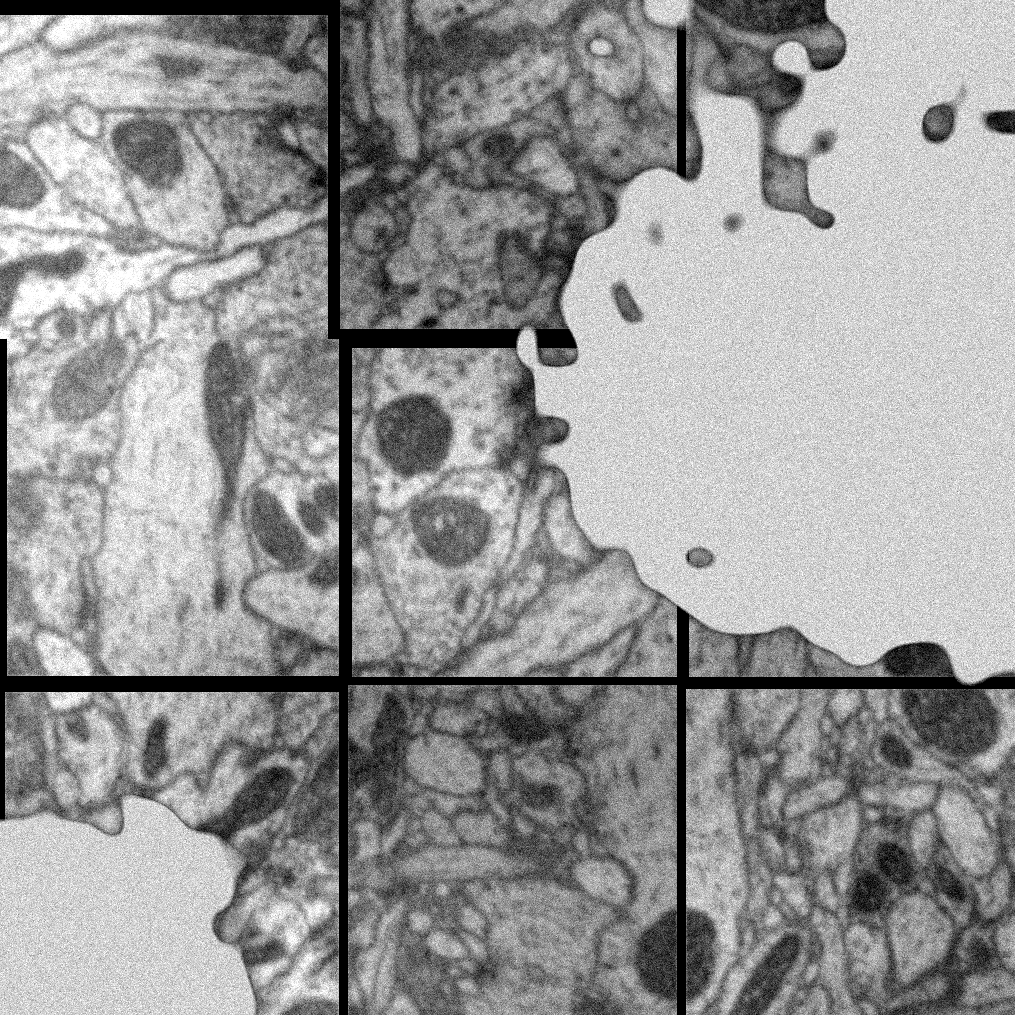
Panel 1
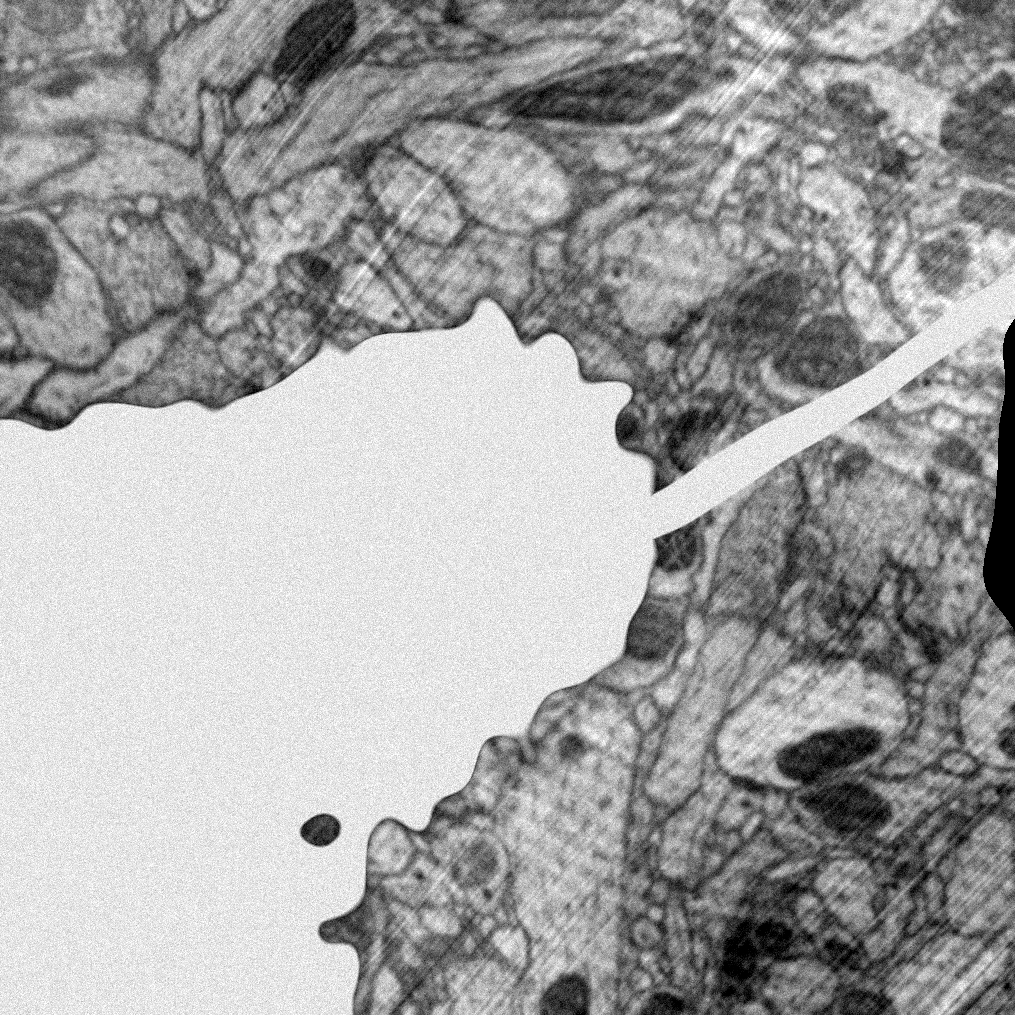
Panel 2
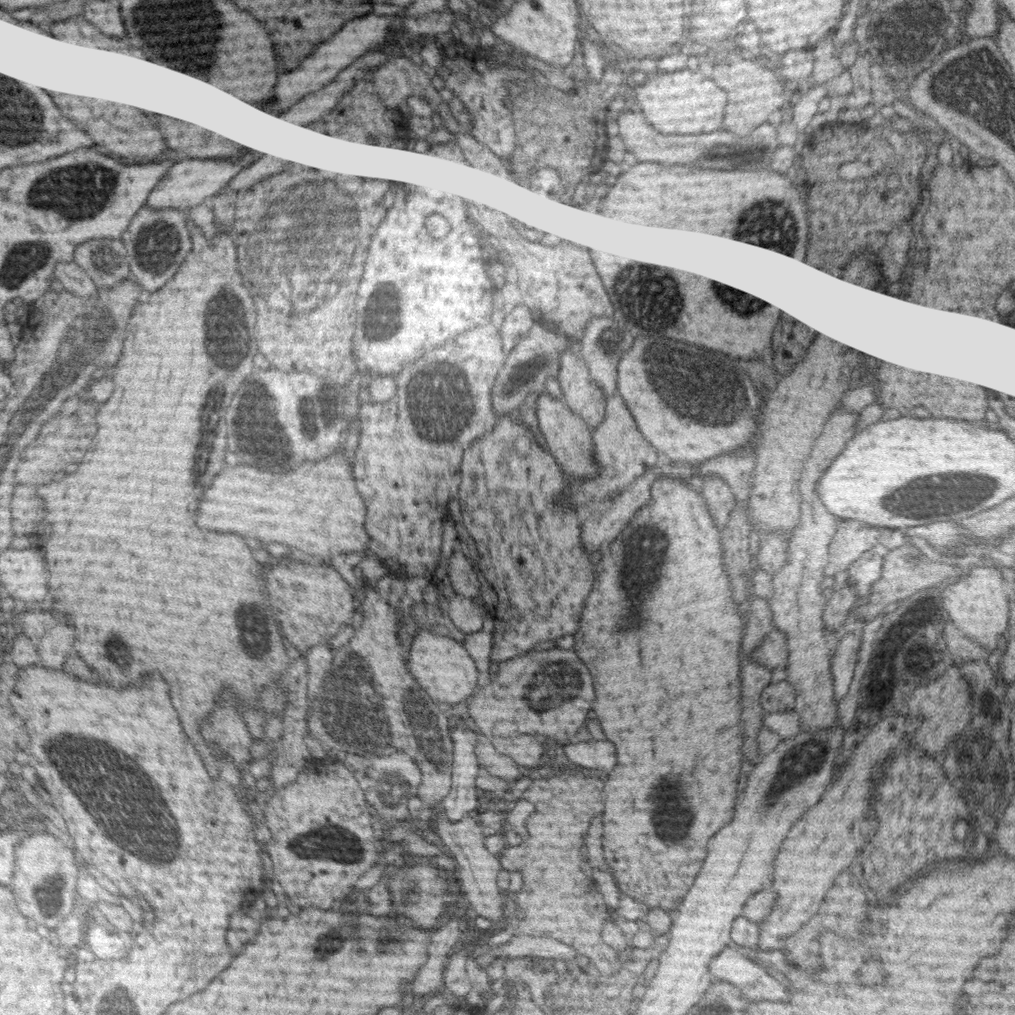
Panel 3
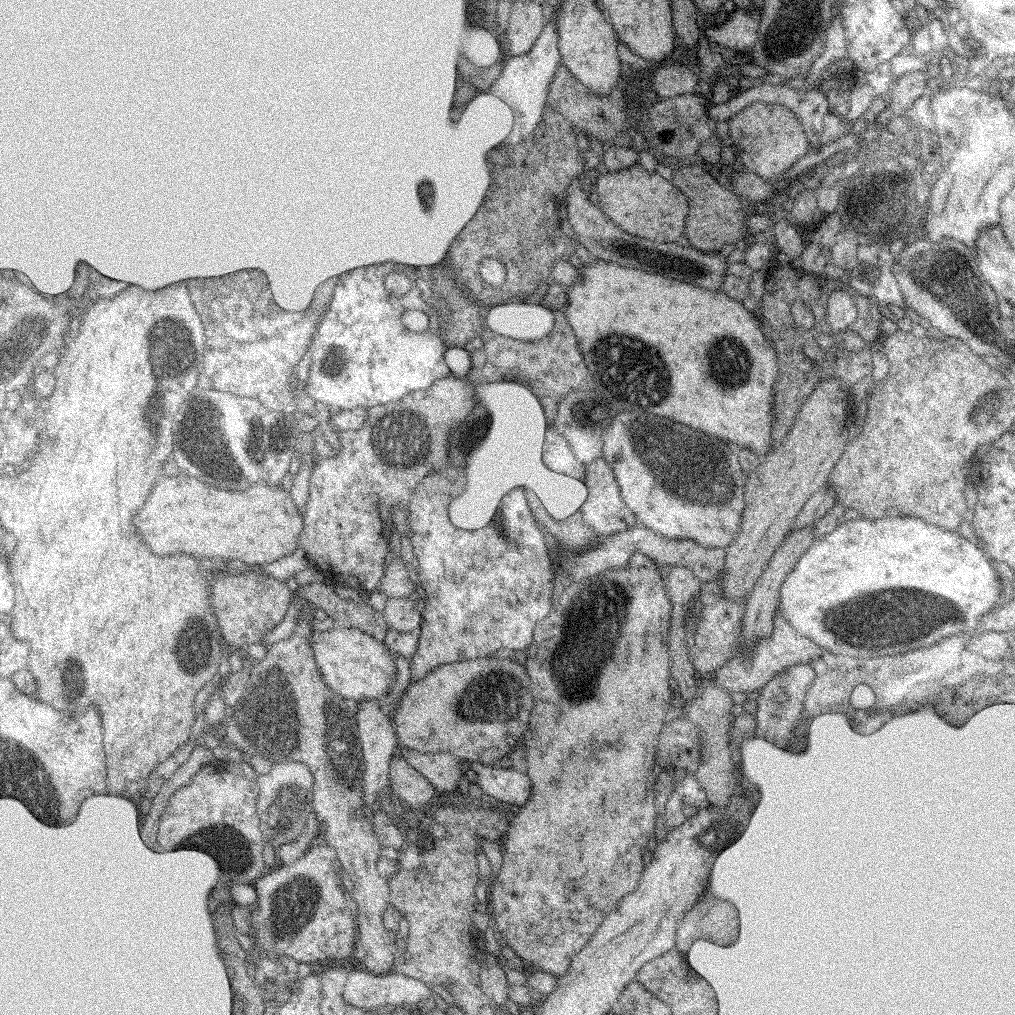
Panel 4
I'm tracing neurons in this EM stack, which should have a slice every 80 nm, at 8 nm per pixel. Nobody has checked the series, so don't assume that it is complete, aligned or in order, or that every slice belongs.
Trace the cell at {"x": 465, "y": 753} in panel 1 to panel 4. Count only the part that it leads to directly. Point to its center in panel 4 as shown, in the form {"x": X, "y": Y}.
{"x": 358, "y": 667}

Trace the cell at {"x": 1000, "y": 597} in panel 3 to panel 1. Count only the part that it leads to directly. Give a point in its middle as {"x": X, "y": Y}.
{"x": 962, "y": 826}

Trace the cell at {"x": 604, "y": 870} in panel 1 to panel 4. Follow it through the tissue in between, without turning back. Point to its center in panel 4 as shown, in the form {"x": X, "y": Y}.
{"x": 508, "y": 788}

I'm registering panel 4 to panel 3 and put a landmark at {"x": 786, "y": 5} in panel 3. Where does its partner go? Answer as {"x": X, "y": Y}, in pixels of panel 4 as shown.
{"x": 759, "y": 142}

